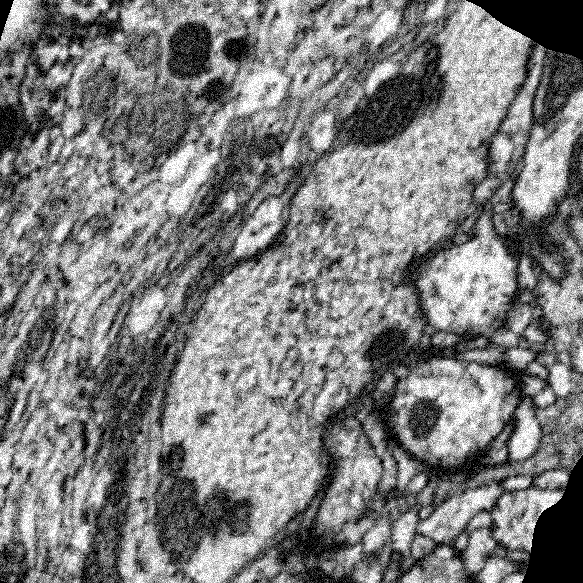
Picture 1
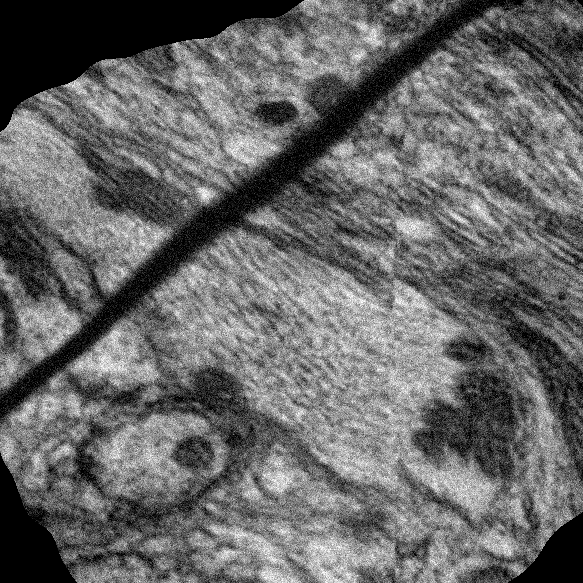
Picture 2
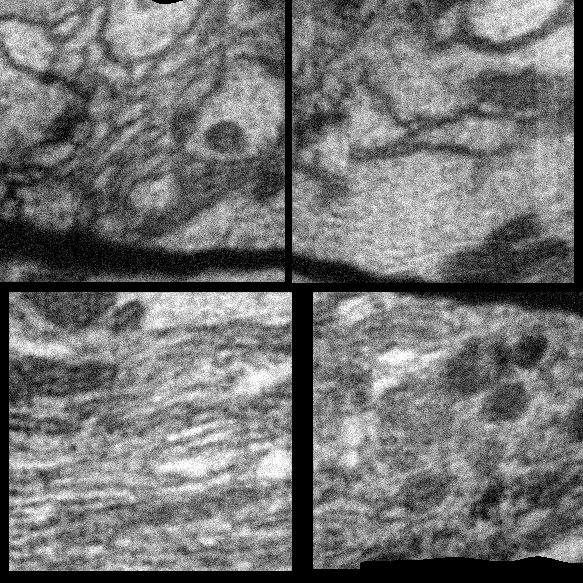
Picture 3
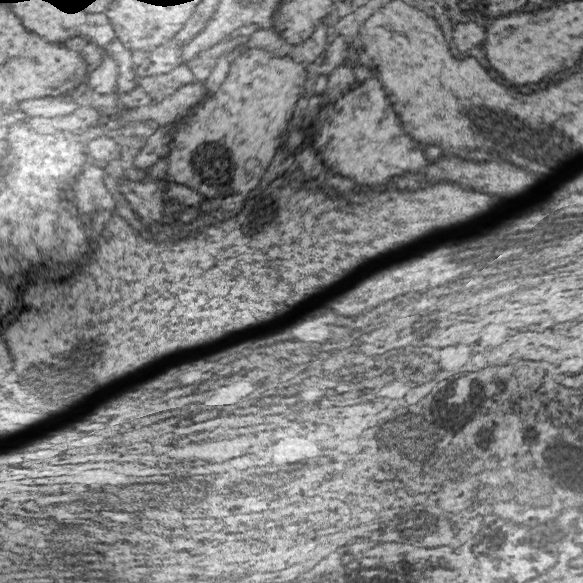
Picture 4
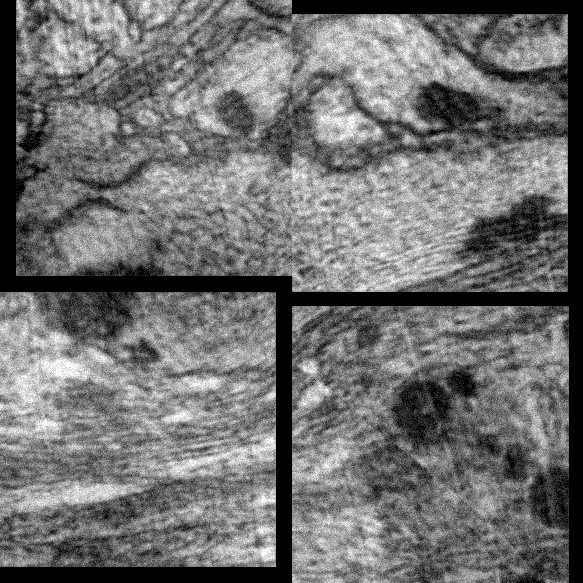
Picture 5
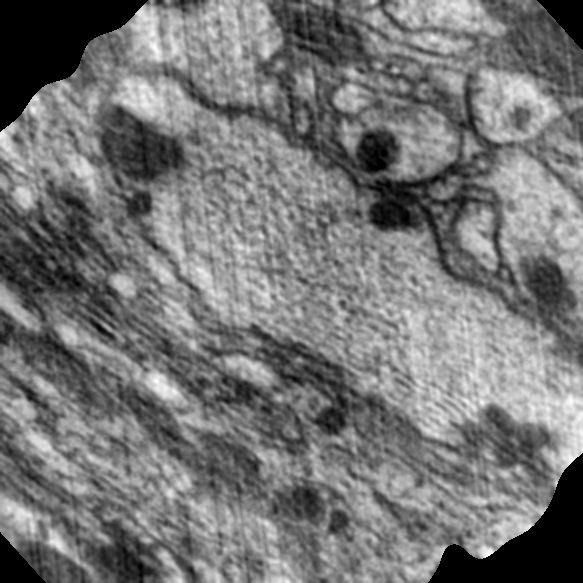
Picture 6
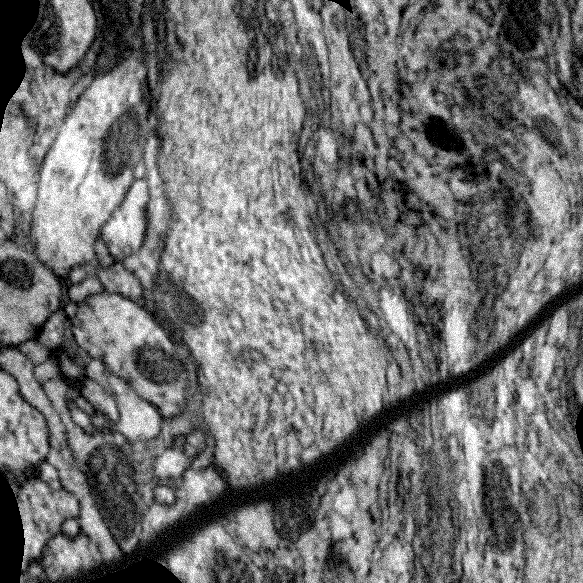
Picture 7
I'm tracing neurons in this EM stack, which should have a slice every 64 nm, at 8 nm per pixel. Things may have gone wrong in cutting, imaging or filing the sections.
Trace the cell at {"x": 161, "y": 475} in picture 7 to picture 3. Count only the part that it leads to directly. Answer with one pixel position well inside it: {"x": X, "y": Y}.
{"x": 105, "y": 178}

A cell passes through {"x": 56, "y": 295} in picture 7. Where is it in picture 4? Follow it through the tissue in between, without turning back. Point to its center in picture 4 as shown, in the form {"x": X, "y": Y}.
{"x": 311, "y": 0}

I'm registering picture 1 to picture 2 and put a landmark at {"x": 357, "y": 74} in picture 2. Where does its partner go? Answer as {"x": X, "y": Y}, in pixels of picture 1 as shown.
{"x": 162, "y": 40}

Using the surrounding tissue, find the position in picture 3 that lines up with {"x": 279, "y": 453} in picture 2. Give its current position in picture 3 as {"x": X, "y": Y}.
{"x": 168, "y": 204}

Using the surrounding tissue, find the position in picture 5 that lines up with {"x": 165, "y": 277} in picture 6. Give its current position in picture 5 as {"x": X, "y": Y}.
{"x": 216, "y": 383}

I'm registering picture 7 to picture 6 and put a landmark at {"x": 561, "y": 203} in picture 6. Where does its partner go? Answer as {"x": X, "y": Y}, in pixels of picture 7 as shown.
{"x": 53, "y": 178}

